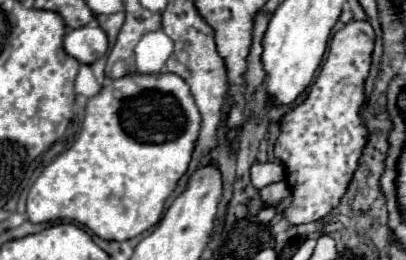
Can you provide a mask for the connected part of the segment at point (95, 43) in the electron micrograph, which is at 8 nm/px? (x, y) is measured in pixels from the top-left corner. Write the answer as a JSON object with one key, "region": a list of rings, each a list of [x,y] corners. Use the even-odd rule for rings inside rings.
{"region":[[[82,26],[64,36],[64,50],[80,64],[92,64],[108,50],[106,32],[100,26]]]}

